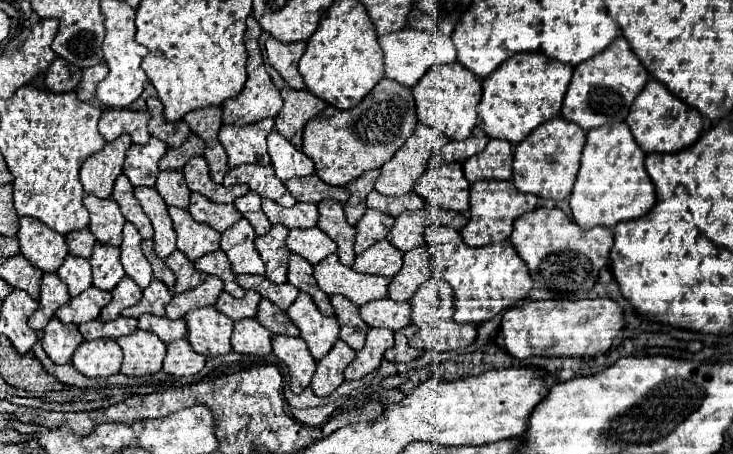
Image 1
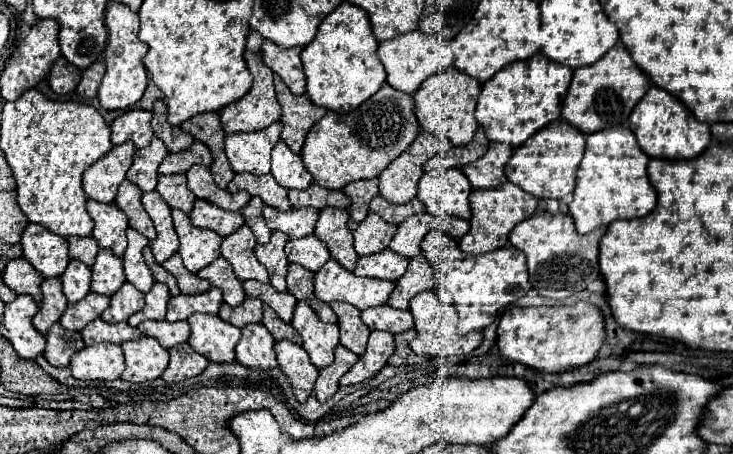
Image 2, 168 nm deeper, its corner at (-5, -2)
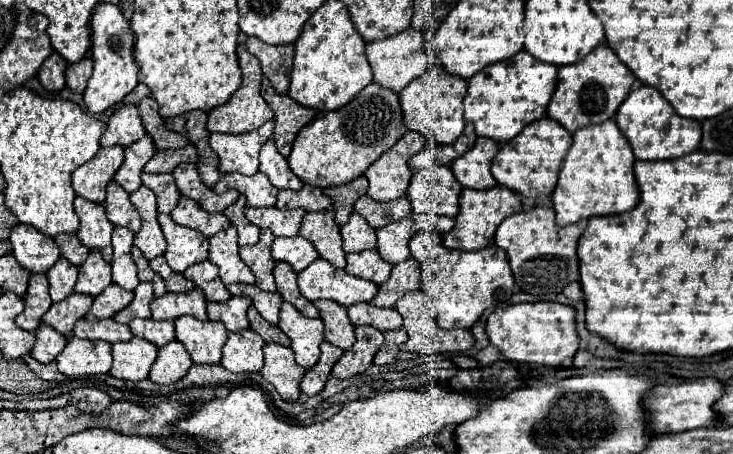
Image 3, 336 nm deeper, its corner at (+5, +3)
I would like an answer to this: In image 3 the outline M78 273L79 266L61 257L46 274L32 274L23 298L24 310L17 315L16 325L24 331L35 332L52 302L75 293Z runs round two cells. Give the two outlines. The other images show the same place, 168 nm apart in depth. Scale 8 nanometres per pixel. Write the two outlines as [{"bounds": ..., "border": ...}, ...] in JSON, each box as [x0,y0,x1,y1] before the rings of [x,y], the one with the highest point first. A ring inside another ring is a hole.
[{"bounds":[47,257,79,302],"border":[[[61,257],[52,268],[47,271],[49,292],[52,302],[62,301],[71,293],[75,293],[74,286],[78,279],[79,266]]]},{"bounds":[15,273,52,332],"border":[[[45,273],[32,274],[24,294],[24,310],[17,315],[15,323],[24,331],[35,332],[43,315],[52,306],[48,277]]]}]

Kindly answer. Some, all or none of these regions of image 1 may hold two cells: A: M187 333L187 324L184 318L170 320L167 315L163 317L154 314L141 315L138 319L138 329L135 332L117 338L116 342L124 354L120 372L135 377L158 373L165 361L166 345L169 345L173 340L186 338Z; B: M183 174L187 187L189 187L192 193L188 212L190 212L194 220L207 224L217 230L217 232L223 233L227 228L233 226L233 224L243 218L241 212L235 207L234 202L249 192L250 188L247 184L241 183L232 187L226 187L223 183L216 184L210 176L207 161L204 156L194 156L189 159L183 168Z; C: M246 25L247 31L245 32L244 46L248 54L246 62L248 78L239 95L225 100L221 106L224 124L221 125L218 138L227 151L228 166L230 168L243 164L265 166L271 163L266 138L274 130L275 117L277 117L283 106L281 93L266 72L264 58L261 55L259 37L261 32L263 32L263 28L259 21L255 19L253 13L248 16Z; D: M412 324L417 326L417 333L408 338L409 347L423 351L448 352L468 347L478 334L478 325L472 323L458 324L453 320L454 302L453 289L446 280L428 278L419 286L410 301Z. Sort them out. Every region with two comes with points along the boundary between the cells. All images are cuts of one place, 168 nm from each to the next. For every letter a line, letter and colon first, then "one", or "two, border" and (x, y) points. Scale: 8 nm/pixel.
A: two, border (138, 329), (151, 331), (166, 344)
B: two, border (192, 193), (201, 193), (212, 201), (233, 203)
C: two, border (274, 117), (267, 116), (252, 123), (224, 124)
D: one

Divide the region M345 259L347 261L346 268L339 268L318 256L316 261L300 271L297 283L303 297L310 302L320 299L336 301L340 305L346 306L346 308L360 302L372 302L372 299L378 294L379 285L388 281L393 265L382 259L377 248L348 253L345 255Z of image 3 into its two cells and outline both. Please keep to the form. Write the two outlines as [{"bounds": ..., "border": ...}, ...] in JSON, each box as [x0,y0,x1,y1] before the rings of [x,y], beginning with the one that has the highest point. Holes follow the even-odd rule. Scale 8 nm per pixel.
[{"bounds":[345,248,393,285],"border":[[[377,248],[348,253],[345,255],[345,259],[347,261],[345,270],[350,275],[374,281],[377,285],[382,285],[388,281],[393,266],[382,259]]]},{"bounds":[297,256,379,308],"border":[[[320,256],[298,273],[297,283],[308,301],[327,299],[346,308],[360,302],[372,302],[379,288],[374,281],[350,275],[345,268],[334,267]]]}]

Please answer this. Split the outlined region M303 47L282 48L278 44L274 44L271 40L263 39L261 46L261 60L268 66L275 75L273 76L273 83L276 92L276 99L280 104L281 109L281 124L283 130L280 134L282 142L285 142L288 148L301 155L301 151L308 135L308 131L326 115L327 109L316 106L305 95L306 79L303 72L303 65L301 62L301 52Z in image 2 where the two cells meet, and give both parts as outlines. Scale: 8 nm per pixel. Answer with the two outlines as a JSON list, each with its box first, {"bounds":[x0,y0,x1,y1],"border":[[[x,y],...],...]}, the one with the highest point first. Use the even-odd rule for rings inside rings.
[{"bounds":[261,39,306,95],"border":[[[263,39],[261,60],[281,78],[294,95],[306,92],[306,79],[301,62],[303,47],[282,48],[271,40]]]},{"bounds":[273,75,327,155],"border":[[[278,75],[273,76],[273,83],[276,92],[276,99],[278,100],[281,109],[281,124],[283,125],[283,130],[280,134],[280,138],[282,139],[282,142],[286,143],[292,152],[301,155],[308,131],[314,126],[314,124],[316,124],[316,122],[318,122],[318,120],[321,120],[321,118],[326,115],[327,109],[313,104],[305,94],[294,95]]]}]

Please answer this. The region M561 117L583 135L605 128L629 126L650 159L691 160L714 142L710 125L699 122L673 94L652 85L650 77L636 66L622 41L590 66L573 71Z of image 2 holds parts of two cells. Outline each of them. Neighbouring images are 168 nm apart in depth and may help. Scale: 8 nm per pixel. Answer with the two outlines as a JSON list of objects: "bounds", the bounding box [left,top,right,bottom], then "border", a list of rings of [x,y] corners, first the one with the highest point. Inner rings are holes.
[{"bounds":[561,41,650,135],"border":[[[619,41],[590,66],[582,66],[573,71],[561,117],[577,130],[581,130],[583,135],[605,128],[628,126],[632,110],[650,87],[650,77],[636,66],[622,41]]]},{"bounds":[628,85,714,160],"border":[[[652,85],[643,94],[641,101],[638,101],[629,116],[628,126],[640,148],[650,159],[691,160],[714,142],[709,124],[699,122],[673,94],[657,88],[656,85]]]}]

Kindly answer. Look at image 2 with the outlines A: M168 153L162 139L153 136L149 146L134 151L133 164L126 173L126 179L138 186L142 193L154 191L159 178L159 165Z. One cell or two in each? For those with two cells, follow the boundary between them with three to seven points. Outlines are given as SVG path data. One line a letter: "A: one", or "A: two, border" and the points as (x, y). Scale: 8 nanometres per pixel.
A: one

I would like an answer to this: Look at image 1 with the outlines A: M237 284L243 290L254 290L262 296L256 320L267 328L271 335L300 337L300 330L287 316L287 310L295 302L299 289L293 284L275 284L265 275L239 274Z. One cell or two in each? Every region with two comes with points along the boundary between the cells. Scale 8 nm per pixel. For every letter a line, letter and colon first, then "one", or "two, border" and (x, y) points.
A: two, border (262, 299), (269, 299), (286, 311)

